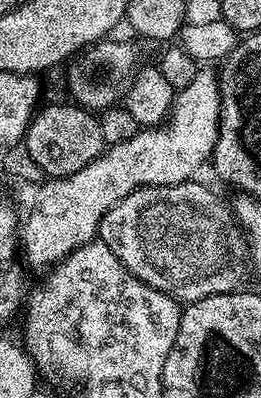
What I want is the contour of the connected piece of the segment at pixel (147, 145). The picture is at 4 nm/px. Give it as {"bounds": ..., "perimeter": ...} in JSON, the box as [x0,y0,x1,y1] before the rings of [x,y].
{"bounds":[23,69,221,268],"perimeter":[[[198,69],[191,85],[180,88],[174,94],[173,107],[164,123],[156,127],[138,129],[131,141],[106,146],[98,159],[79,169],[79,173],[64,175],[62,179],[49,177],[40,184],[42,187],[33,195],[33,208],[30,209],[29,216],[26,219],[24,216],[23,219],[23,255],[25,251],[26,261],[33,267],[52,268],[84,243],[94,242],[98,238],[105,214],[138,187],[175,185],[192,180],[196,176],[193,174],[204,163],[206,166],[212,160],[217,128],[220,125],[221,85],[218,72],[213,69]]]}

